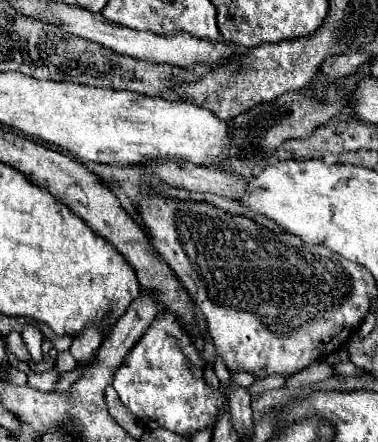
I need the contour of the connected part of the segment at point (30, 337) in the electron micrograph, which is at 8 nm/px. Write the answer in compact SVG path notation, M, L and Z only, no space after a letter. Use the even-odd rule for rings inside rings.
M28 325L28 327L22 331L22 341L24 341L24 345L26 345L26 349L28 349L30 357L32 357L30 361L32 361L32 363L40 363L40 361L42 361L42 349L40 349L42 333L40 333L36 327Z

